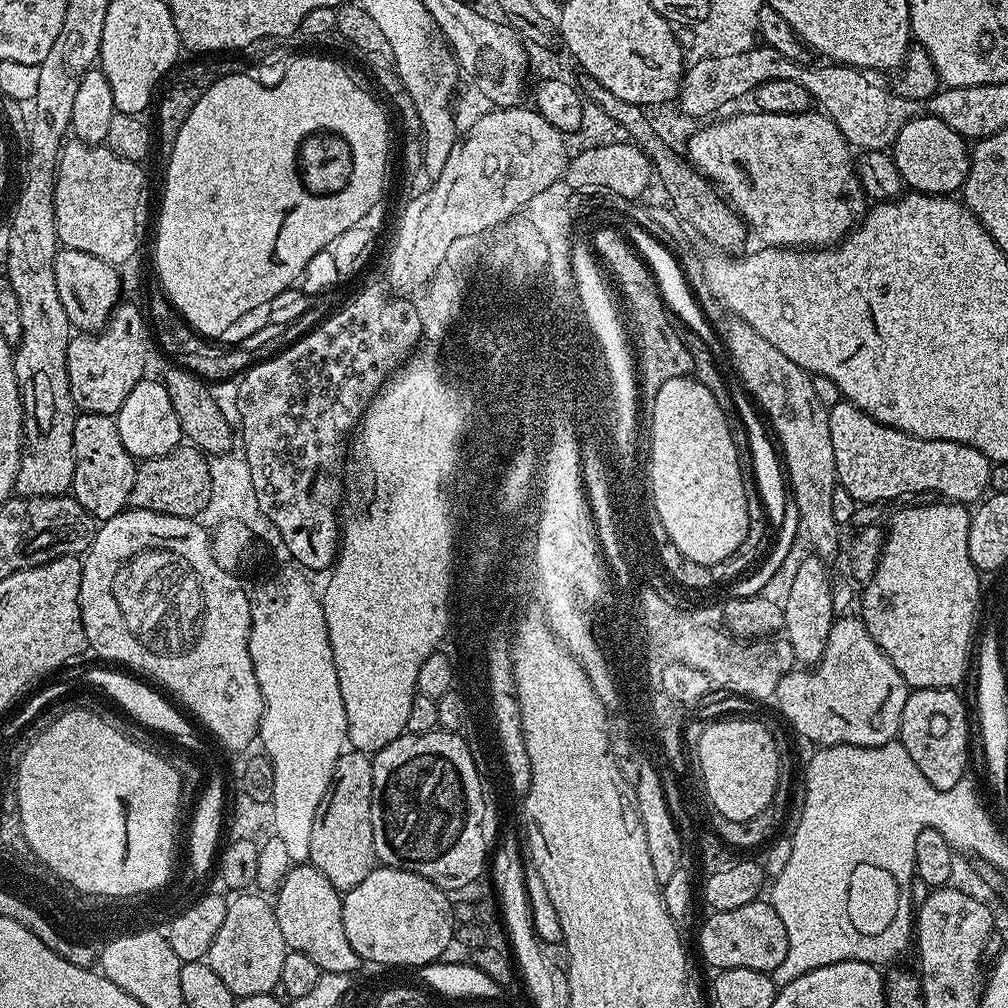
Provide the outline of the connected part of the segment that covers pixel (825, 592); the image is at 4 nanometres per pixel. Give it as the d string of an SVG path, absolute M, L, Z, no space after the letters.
M815 554L808 557L796 568L792 581L788 584L788 593L782 598L785 622L783 635L792 647L792 659L800 666L815 666L826 650L830 638L832 621L832 580L828 577L829 565L826 565Z

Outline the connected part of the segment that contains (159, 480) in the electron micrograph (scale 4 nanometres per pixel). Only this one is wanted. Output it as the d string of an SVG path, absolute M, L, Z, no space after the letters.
M181 446L174 449L173 452L167 452L165 456L155 456L153 460L143 461L136 469L134 490L130 490L128 499L129 505L167 516L199 517L200 511L210 498L211 478L208 465L209 457L195 446Z

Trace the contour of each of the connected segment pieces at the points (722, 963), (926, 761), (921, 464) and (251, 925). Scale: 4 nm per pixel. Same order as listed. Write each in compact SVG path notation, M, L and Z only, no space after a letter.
M758 898L734 910L712 912L709 917L700 928L700 956L712 970L745 968L770 974L782 966L788 949L786 926L782 926L782 918L778 918L767 899Z
M913 688L906 698L906 707L902 710L902 722L900 723L900 735L898 742L902 746L906 746L906 754L910 754L910 758L914 758L914 766L918 766L918 770L922 770L922 774L926 778L926 782L930 782L930 786L934 786L938 790L950 790L950 786L954 786L960 780L965 779L968 768L968 712L970 716L970 708L964 705L964 700L960 697L961 693L954 688Z
M847 402L829 408L828 416L839 487L850 490L858 502L876 504L879 500L912 496L915 492L937 492L940 495L937 497L945 501L972 506L989 491L993 461L970 446L923 440L894 430Z
M236 894L228 900L226 919L215 936L206 957L208 963L226 982L226 986L236 997L246 994L266 994L276 992L282 974L282 962L286 959L289 946L278 930L275 907L263 900L265 897Z

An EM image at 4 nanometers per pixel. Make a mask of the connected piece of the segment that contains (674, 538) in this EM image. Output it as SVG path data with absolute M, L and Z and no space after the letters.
M692 376L682 378L670 378L670 382L662 382L662 390L658 390L656 395L651 397L652 404L652 428L650 427L651 447L648 453L648 484L651 488L652 500L657 508L657 520L662 522L666 534L679 550L686 554L687 558L692 558L695 562L705 566L711 566L722 562L722 558L730 558L738 546L746 538L746 534L753 527L754 518L748 512L746 506L746 490L742 490L742 474L738 474L738 454L734 454L734 438L730 438L730 426L726 426L726 414L722 414L722 406L714 402L714 394L702 386L702 382Z

